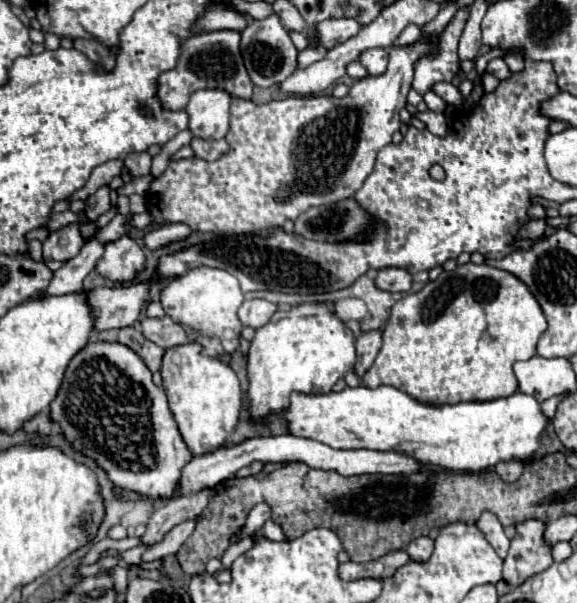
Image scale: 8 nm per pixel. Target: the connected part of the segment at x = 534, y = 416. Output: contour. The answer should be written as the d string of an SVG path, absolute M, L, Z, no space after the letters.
M366 386L346 388L342 392L328 394L292 394L290 408L284 418L288 420L290 434L312 438L330 448L338 450L378 450L378 452L410 452L410 456L418 456L422 464L440 466L446 470L484 470L492 468L500 460L524 460L532 456L540 448L540 436L550 424L550 420L540 412L540 404L522 392L514 392L506 398L496 398L488 402L460 402L460 404L426 404L418 402L406 392L394 386L378 386L376 390Z

